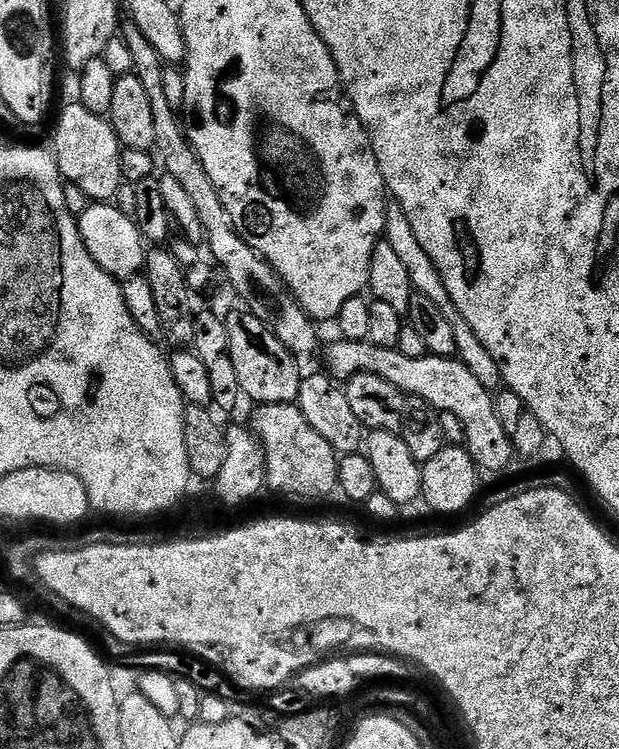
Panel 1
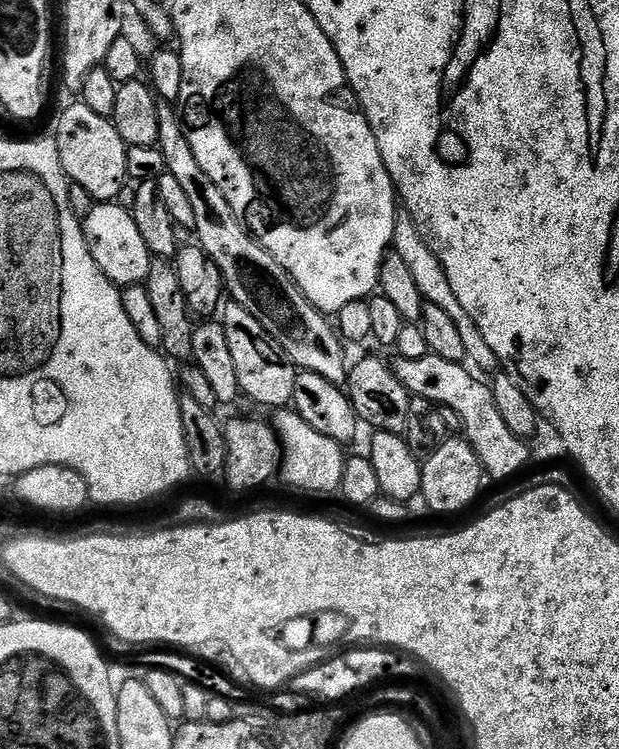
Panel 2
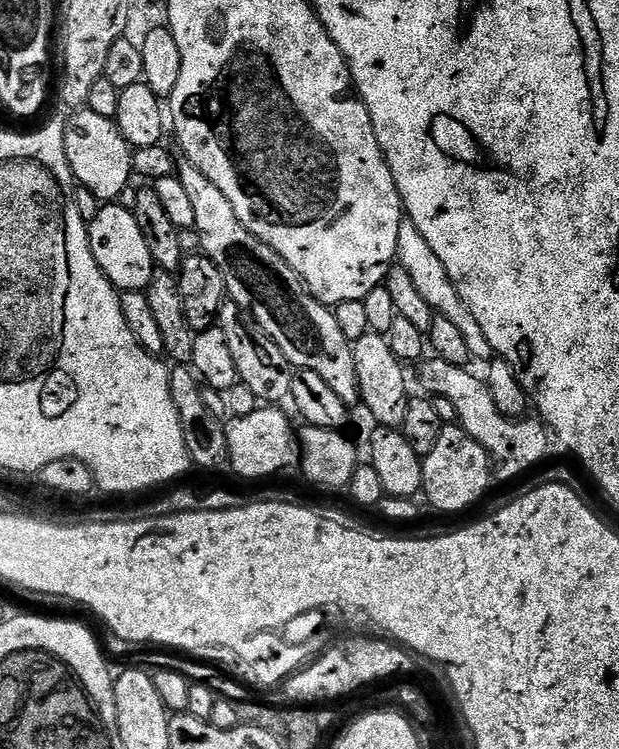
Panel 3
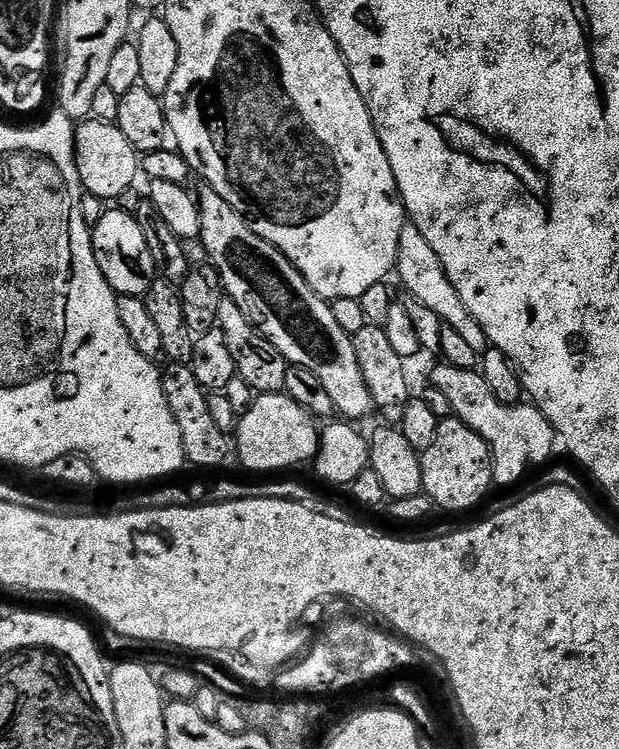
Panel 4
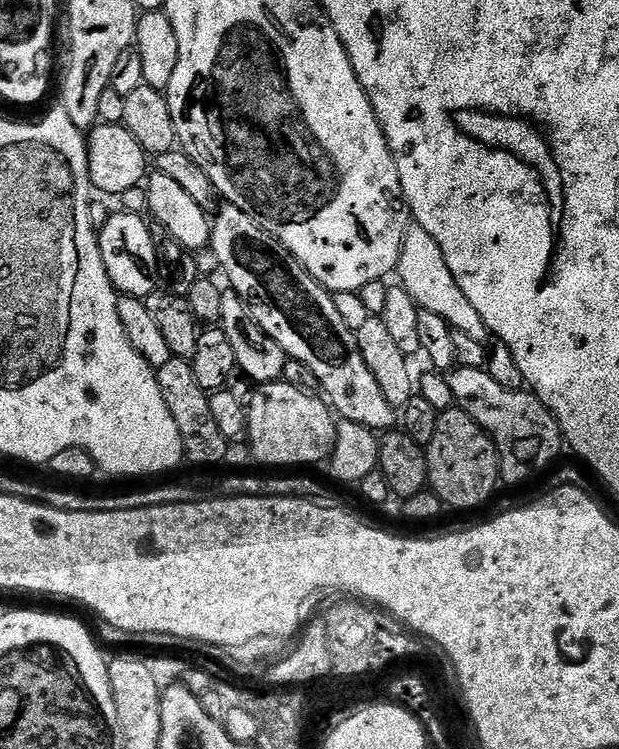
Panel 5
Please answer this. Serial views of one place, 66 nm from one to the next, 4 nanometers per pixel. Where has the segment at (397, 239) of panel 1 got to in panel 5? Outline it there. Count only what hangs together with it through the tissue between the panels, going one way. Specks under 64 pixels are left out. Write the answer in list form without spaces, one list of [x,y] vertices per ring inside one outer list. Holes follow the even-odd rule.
[[[415,222],[409,223],[404,235],[398,265],[399,276],[399,283],[408,291],[410,298],[414,298],[414,302],[421,310],[438,314],[438,318],[442,318],[452,327],[453,332],[466,334],[483,345],[489,343],[490,333],[482,322],[482,314],[478,314],[478,310],[470,306],[466,294],[458,290],[454,274],[450,274],[450,266],[446,266],[446,254],[442,254],[438,242],[434,242],[434,238],[430,238],[430,234],[426,234],[426,230],[422,230],[422,226]]]

